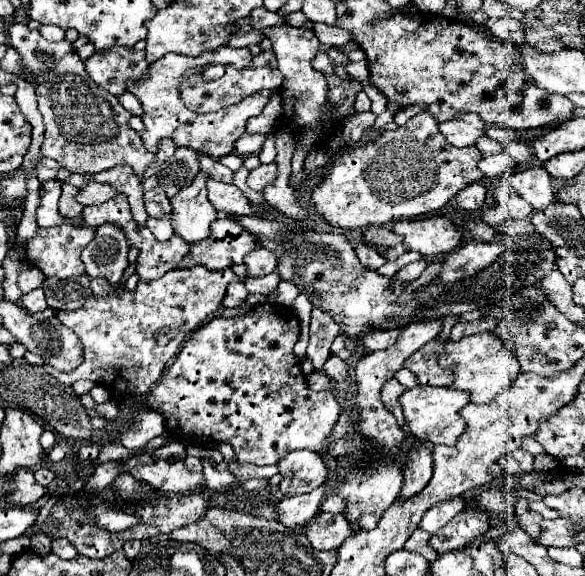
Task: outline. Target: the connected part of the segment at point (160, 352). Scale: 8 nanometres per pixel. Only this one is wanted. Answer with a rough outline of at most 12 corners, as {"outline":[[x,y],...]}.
{"outline":[[230,268],[170,270],[58,312],[94,380],[132,408],[220,308]]}

